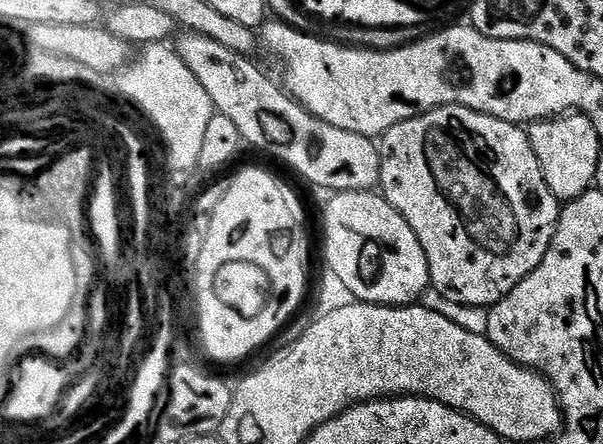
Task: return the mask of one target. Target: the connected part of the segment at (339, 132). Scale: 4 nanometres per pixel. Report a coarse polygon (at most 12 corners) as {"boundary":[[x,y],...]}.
{"boundary":[[182,34],[179,57],[246,144],[329,193],[371,191],[381,148],[335,129],[252,58]]}

